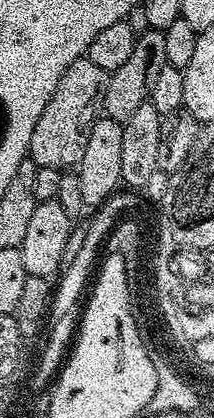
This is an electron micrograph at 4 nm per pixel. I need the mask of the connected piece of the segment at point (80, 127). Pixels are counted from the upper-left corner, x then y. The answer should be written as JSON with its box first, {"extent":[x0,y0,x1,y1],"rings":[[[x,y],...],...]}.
{"extent":[28,56,104,171],"rings":[[[83,56],[68,64],[32,128],[28,154],[31,159],[34,157],[37,167],[51,166],[59,171],[77,167],[78,161],[82,159],[87,129],[96,117],[94,109],[97,106],[99,109],[103,90],[104,72],[96,64],[92,64],[90,58]]]}

